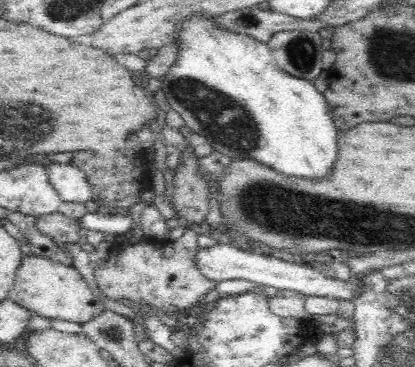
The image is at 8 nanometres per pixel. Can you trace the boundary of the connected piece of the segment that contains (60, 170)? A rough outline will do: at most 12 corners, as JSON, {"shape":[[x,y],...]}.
{"shape":[[51,164],[50,185],[63,202],[86,203],[92,188],[72,164]]}

